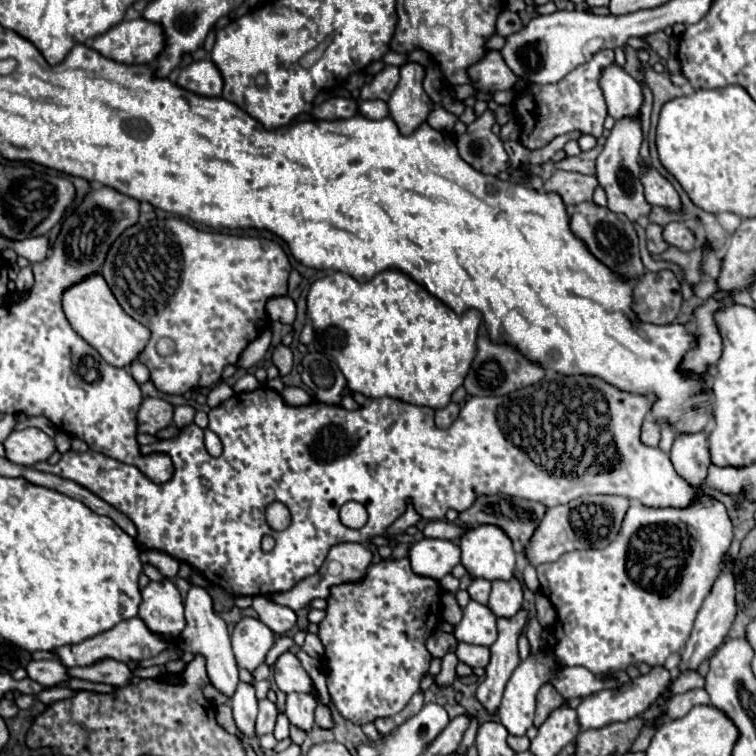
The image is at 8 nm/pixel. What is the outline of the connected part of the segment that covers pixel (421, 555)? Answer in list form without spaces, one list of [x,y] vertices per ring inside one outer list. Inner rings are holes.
[[[423,538],[409,550],[413,572],[419,576],[433,576],[441,580],[461,562],[461,548],[449,540]]]

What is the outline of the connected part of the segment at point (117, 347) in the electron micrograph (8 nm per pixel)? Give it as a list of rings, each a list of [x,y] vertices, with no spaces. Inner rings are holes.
[[[101,274],[87,276],[81,282],[67,288],[63,292],[63,312],[69,320],[69,324],[73,326],[73,330],[81,338],[85,338],[113,366],[127,368],[149,342],[151,332],[143,324],[139,324],[137,320],[133,320],[129,314],[123,312],[123,308],[111,294],[111,290]]]

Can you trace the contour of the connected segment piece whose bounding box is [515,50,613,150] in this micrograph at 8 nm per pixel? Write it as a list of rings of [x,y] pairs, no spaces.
[[[601,50],[589,62],[577,66],[573,72],[561,78],[557,84],[545,86],[531,84],[531,88],[515,102],[515,114],[521,122],[519,142],[529,150],[537,150],[547,142],[551,142],[555,136],[569,134],[575,130],[599,138],[603,134],[603,120],[607,116],[607,104],[599,80],[601,72],[611,64],[613,64],[613,50]]]

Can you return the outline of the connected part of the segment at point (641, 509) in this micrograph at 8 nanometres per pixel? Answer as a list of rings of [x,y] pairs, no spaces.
[[[701,430],[701,432],[695,432],[695,434],[687,434],[687,432],[677,432],[675,434],[675,442],[673,442],[673,448],[671,448],[671,462],[677,470],[677,474],[691,486],[691,488],[697,488],[697,496],[695,500],[685,506],[685,508],[649,508],[649,506],[643,506],[639,502],[631,502],[629,506],[629,512],[623,520],[623,526],[621,526],[621,532],[617,534],[617,540],[613,544],[609,544],[607,548],[603,550],[581,550],[581,552],[569,552],[565,556],[561,556],[561,560],[557,562],[549,562],[549,564],[539,564],[537,566],[537,574],[539,574],[539,584],[541,584],[541,590],[543,594],[551,600],[551,604],[555,606],[557,610],[557,626],[555,626],[555,638],[557,638],[557,646],[555,646],[555,656],[559,660],[561,666],[585,666],[589,668],[597,678],[603,678],[607,672],[611,670],[625,670],[625,666],[629,664],[639,664],[639,662],[645,662],[649,666],[659,666],[659,664],[665,664],[667,656],[671,652],[677,652],[685,646],[685,642],[689,640],[689,634],[693,630],[693,622],[695,622],[695,616],[699,612],[699,606],[703,602],[703,598],[709,594],[709,588],[713,584],[713,580],[719,576],[721,572],[721,558],[723,554],[729,550],[729,544],[731,544],[731,538],[733,538],[733,526],[731,526],[731,520],[729,520],[729,514],[725,510],[725,504],[715,500],[713,496],[707,496],[703,494],[703,486],[705,486],[705,480],[707,480],[707,470],[709,470],[709,464],[711,464],[711,454],[709,454],[709,432]]]

